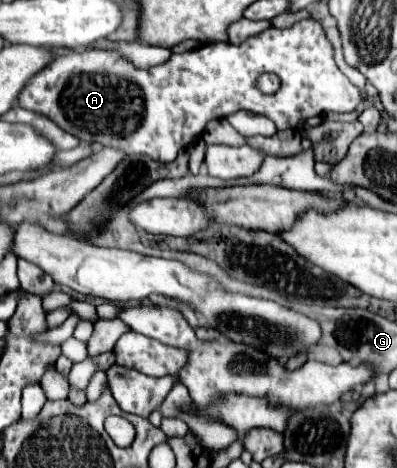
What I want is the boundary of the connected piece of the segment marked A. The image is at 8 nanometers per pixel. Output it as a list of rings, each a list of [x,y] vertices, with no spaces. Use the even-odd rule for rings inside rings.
[[[304,19],[304,21],[298,21],[294,23],[292,27],[288,29],[266,29],[262,31],[260,35],[252,35],[248,37],[244,43],[240,45],[232,45],[232,43],[208,43],[208,45],[202,45],[194,51],[186,51],[186,53],[178,53],[178,55],[172,55],[166,63],[162,65],[156,65],[156,67],[150,67],[150,69],[138,69],[138,67],[132,67],[132,63],[128,63],[128,59],[124,59],[118,51],[112,51],[112,49],[86,49],[86,51],[72,51],[68,55],[60,55],[56,57],[48,67],[44,67],[44,71],[40,71],[38,75],[34,75],[30,81],[28,81],[28,87],[24,87],[24,91],[20,93],[20,99],[18,99],[18,105],[28,109],[28,111],[38,111],[40,115],[52,119],[60,129],[72,133],[74,137],[78,137],[80,141],[88,141],[88,143],[100,143],[104,147],[112,147],[112,149],[118,149],[118,151],[124,151],[124,155],[148,155],[150,159],[154,161],[160,161],[160,163],[172,163],[178,155],[180,149],[186,149],[190,143],[194,143],[202,133],[204,133],[204,127],[208,121],[212,119],[222,119],[222,117],[228,117],[232,113],[236,113],[238,109],[246,109],[246,111],[252,111],[252,113],[258,113],[258,115],[264,115],[268,119],[274,121],[276,129],[278,131],[286,131],[286,129],[300,129],[302,123],[310,117],[316,117],[316,115],[324,115],[328,111],[332,113],[350,113],[356,109],[356,105],[360,103],[360,91],[356,85],[352,85],[348,81],[348,77],[338,69],[338,65],[334,63],[334,49],[332,49],[332,43],[328,41],[322,25],[314,19]],[[260,73],[276,73],[280,77],[280,89],[274,93],[274,95],[264,95],[256,89],[256,77]]]

